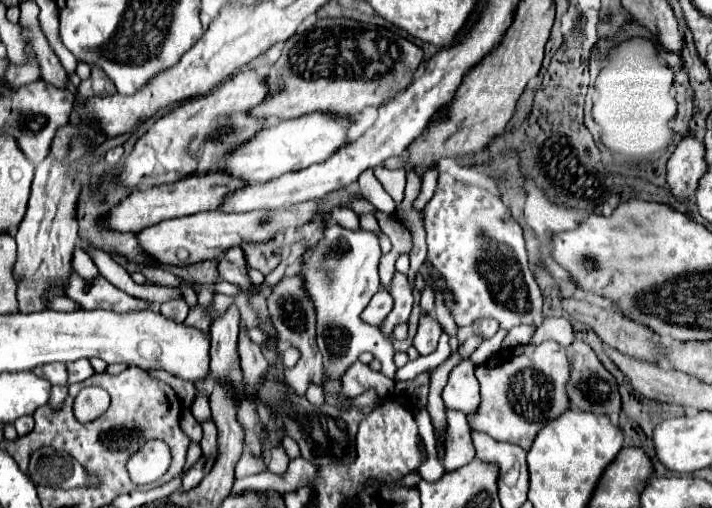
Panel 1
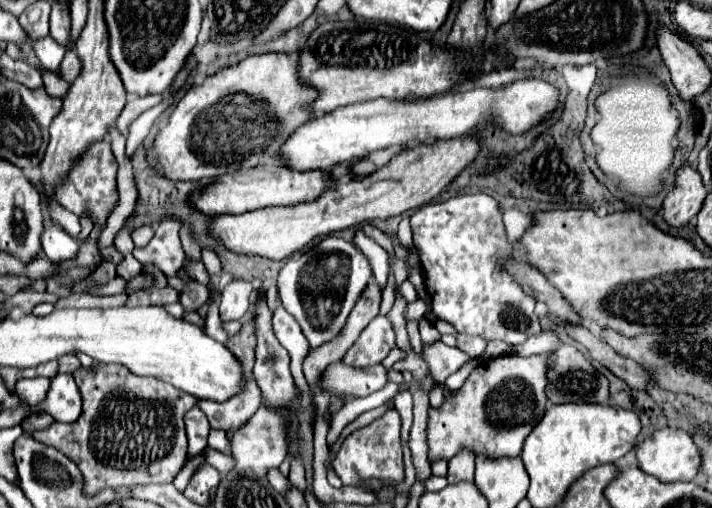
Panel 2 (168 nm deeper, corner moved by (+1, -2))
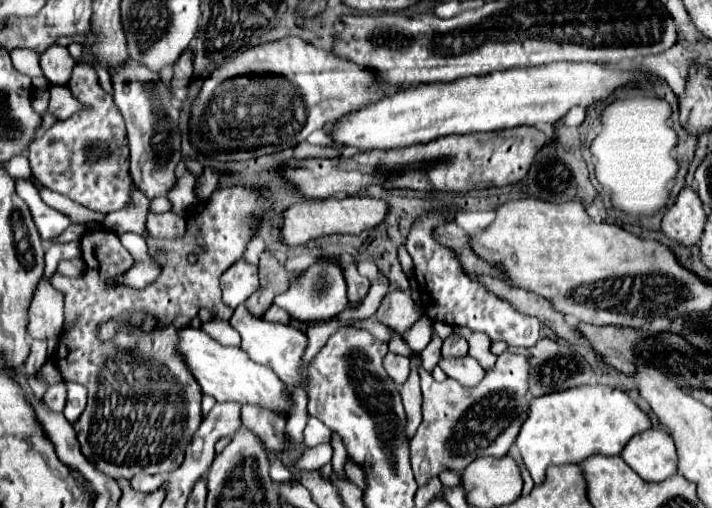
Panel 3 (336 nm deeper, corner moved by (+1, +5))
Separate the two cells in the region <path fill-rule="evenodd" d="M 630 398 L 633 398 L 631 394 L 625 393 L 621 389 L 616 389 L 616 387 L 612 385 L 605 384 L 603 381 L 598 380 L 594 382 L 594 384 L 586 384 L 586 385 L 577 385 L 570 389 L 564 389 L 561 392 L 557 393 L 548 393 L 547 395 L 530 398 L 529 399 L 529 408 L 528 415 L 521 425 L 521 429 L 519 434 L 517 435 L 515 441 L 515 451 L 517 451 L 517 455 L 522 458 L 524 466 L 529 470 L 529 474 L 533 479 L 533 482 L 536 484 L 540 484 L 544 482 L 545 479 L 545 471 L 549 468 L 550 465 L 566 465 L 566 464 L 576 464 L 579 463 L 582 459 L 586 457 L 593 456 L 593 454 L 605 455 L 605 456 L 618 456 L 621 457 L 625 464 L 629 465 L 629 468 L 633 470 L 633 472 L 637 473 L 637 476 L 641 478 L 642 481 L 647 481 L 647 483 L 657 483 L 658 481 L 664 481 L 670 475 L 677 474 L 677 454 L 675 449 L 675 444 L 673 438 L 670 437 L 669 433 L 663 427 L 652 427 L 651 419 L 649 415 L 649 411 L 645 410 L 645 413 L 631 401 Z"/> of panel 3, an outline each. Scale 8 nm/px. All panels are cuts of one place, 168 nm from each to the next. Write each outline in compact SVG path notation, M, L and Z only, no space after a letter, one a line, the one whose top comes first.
M598 380L594 384L577 385L561 392L530 398L528 415L521 425L514 449L519 449L516 453L522 458L533 482L544 482L545 471L550 465L576 464L593 454L618 456L631 437L652 428L649 411L643 413L629 397L633 398L631 394Z
M652 427L631 437L618 457L647 483L677 474L675 444L663 427Z

